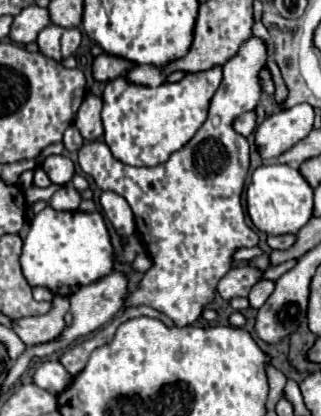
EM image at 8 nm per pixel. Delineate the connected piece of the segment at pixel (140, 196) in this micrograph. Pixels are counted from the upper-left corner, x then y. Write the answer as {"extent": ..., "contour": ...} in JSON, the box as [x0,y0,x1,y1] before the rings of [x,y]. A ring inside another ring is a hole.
{"extent":[78,38,266,326],"contour":[[[250,38],[242,44],[238,54],[224,64],[224,78],[218,92],[212,98],[208,120],[194,134],[194,138],[188,140],[178,152],[174,152],[164,164],[152,168],[122,164],[112,156],[110,148],[102,140],[88,142],[78,150],[80,168],[94,178],[96,186],[100,190],[112,190],[126,198],[134,212],[136,236],[142,240],[148,256],[152,258],[152,268],[144,272],[140,286],[126,294],[124,306],[150,306],[154,310],[164,312],[176,326],[188,326],[196,322],[204,306],[214,300],[216,284],[230,270],[234,262],[234,252],[238,248],[250,248],[258,244],[258,234],[254,234],[252,228],[248,228],[248,224],[244,222],[244,210],[240,210],[240,196],[248,174],[248,140],[234,132],[232,122],[242,112],[256,108],[262,96],[258,74],[264,66],[266,44],[258,38]]]}

